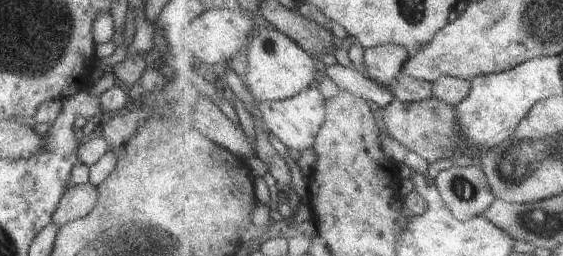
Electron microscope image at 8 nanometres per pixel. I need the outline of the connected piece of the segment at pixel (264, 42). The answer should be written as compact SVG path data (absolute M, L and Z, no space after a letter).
M261 29L261 32L250 44L246 58L248 62L244 83L249 93L259 102L279 102L293 98L304 90L316 86L320 75L322 75L322 73L317 70L317 64L315 64L312 55L302 46L299 46L299 43L296 43L292 38L289 38L277 29Z

